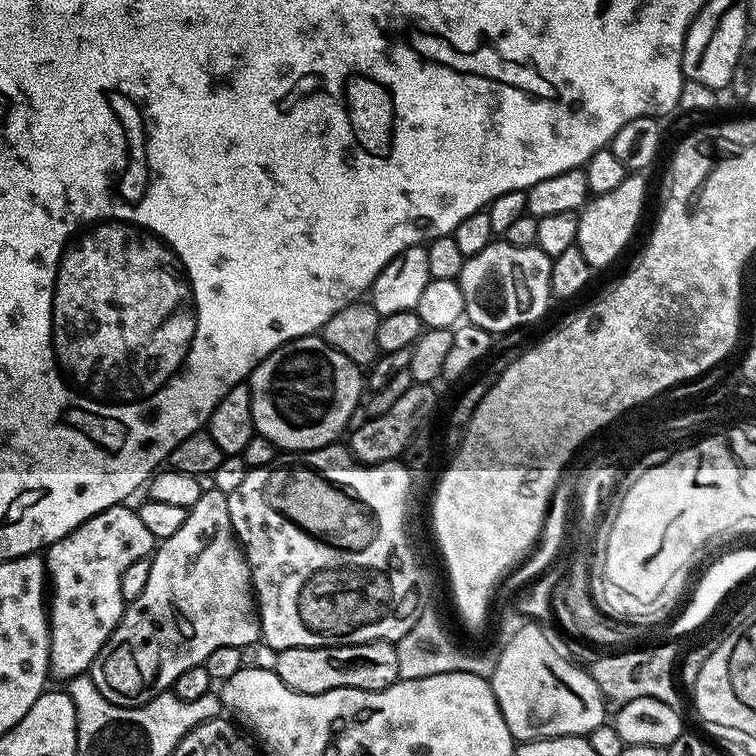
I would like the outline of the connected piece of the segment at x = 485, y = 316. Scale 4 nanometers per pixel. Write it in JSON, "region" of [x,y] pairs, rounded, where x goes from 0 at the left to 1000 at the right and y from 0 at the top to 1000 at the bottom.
{"region":[[[652,320],[643,331],[615,343],[606,372],[614,396],[618,427],[638,431],[638,437],[660,442],[693,434],[720,418],[733,393],[728,378],[730,340],[708,325],[675,325]]]}

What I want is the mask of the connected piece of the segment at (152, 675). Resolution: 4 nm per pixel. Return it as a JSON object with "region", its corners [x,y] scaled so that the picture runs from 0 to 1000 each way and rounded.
{"region":[[[279,643],[271,644],[266,649],[262,664],[257,664],[257,669],[249,673],[246,690],[241,690],[241,696],[231,706],[225,706],[225,712],[210,716],[209,724],[202,729],[198,739],[201,747],[198,749],[198,765],[193,765],[193,776],[188,779],[188,786],[183,786],[183,791],[173,794],[165,803],[164,815],[148,836],[147,844],[147,851],[153,852],[153,889],[159,893],[160,907],[169,910],[167,930],[172,937],[185,937],[193,929],[198,929],[204,922],[210,921],[212,917],[224,914],[229,902],[235,897],[235,892],[241,892],[241,886],[266,882],[270,873],[278,870],[278,865],[283,865],[283,860],[288,860],[294,854],[328,860],[344,847],[344,816],[336,798],[333,761],[328,753],[328,741],[323,735],[323,726],[319,725],[317,716],[313,714],[312,704],[304,690],[300,651]]]}

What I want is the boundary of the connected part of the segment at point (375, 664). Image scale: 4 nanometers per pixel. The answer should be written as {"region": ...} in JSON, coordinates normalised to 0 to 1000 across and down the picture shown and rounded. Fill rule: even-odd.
{"region":[[[496,847],[478,852],[448,852],[435,857],[411,857],[410,854],[389,854],[365,865],[365,890],[384,913],[394,913],[394,918],[426,918],[431,913],[448,910],[472,910],[485,915],[499,915],[516,909],[529,898],[526,892],[526,865],[524,853],[517,847]]]}

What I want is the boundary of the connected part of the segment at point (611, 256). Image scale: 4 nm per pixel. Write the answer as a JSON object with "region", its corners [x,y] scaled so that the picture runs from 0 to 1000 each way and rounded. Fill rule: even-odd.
{"region":[[[833,230],[815,250],[795,259],[783,259],[767,276],[762,323],[783,356],[794,357],[812,348],[824,336],[825,327],[835,320],[847,296],[847,284],[852,280],[852,263],[857,259],[857,243],[852,235],[847,230]]]}

